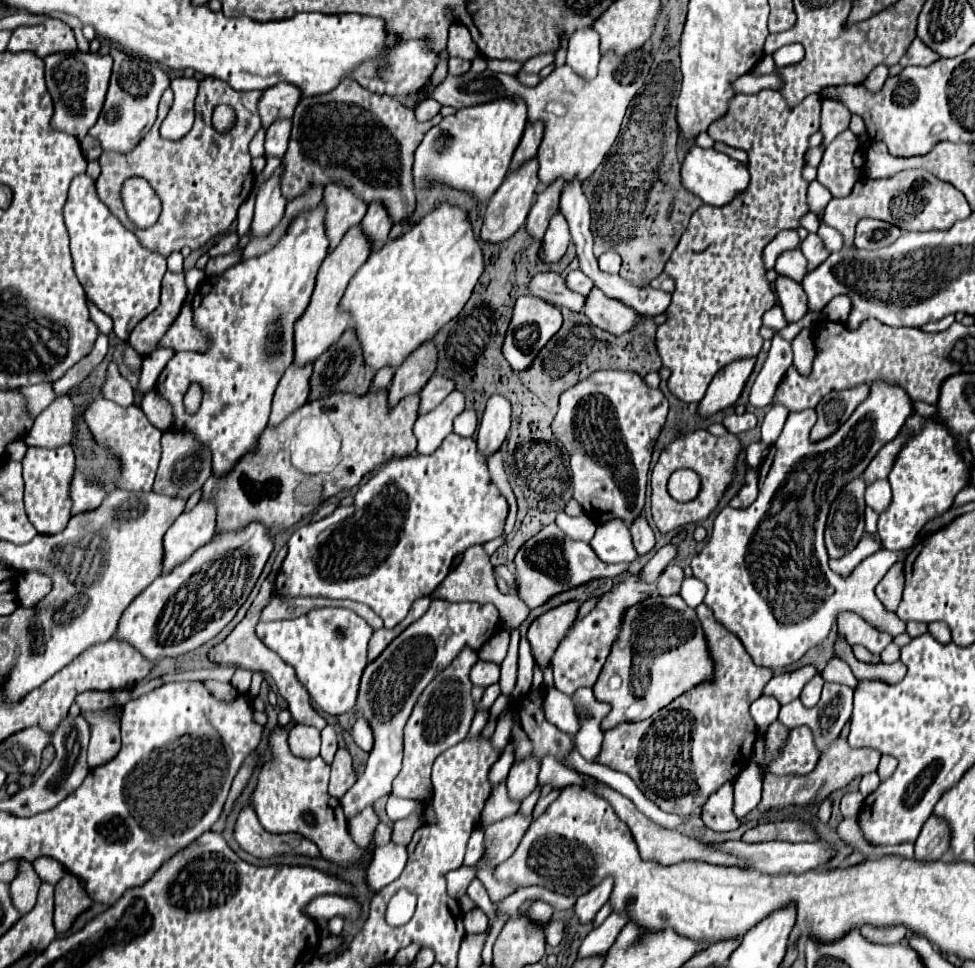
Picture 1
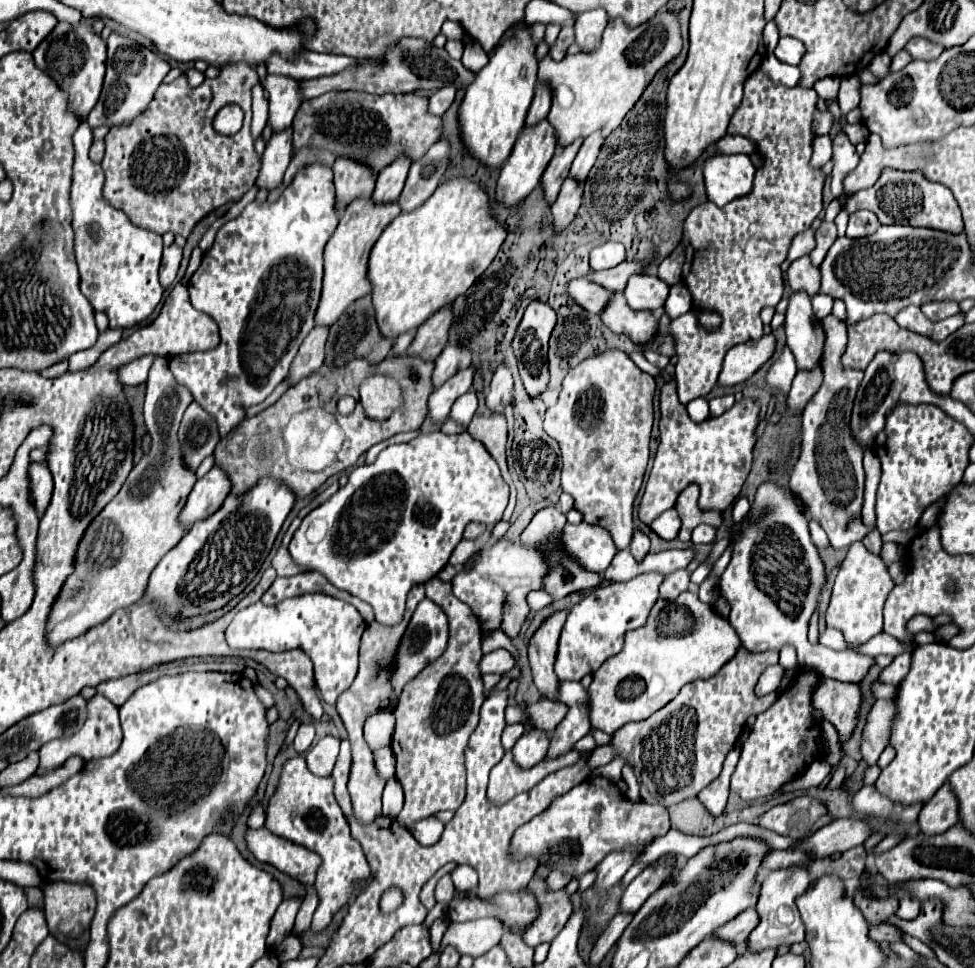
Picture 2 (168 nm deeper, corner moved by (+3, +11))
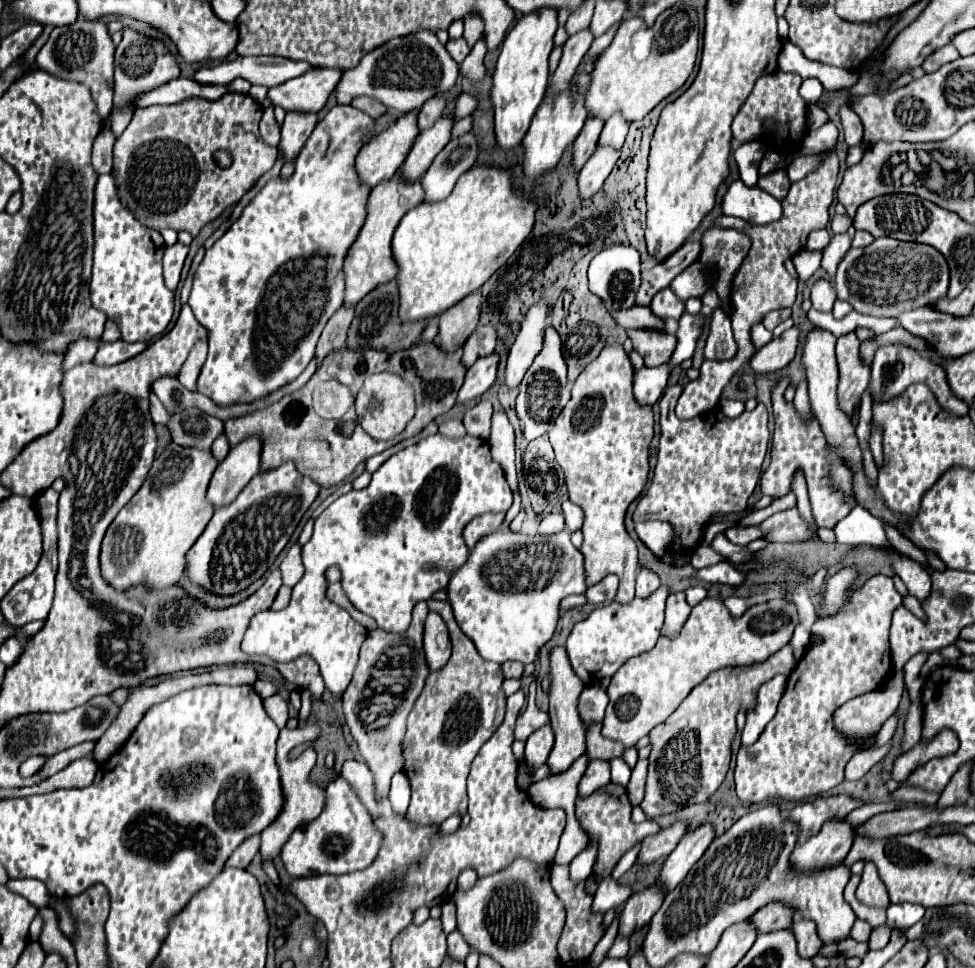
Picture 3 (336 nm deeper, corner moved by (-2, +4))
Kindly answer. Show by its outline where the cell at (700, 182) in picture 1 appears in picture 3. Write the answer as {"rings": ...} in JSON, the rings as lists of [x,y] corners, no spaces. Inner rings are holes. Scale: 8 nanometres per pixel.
{"rings":[[[734,179],[722,197],[722,213],[742,217],[750,223],[770,223],[780,219],[780,201],[758,185],[748,187],[744,181]]]}

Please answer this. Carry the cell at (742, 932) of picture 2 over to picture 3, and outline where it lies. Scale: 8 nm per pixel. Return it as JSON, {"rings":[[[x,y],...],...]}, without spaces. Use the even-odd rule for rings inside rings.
{"rings":[[[768,903],[768,907],[762,907],[760,911],[756,911],[756,915],[752,915],[750,923],[754,925],[756,933],[772,933],[772,931],[790,927],[792,917],[794,917],[794,911],[788,905]]]}

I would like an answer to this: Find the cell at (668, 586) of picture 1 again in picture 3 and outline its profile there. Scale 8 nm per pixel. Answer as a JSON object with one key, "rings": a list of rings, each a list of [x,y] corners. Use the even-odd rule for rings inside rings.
{"rings":[[[684,591],[672,593],[666,601],[666,621],[662,627],[662,635],[670,635],[670,637],[676,635],[680,631],[680,627],[684,625],[684,621],[688,619],[690,611],[692,611],[692,607],[688,605]]]}

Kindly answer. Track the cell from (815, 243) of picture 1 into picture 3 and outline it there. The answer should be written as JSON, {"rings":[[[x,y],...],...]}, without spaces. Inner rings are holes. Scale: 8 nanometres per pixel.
{"rings":[[[840,233],[840,235],[834,235],[832,241],[828,243],[828,247],[824,249],[824,257],[822,257],[822,269],[834,277],[836,275],[836,267],[840,263],[840,259],[844,257],[844,253],[850,249],[850,237],[846,233]]]}

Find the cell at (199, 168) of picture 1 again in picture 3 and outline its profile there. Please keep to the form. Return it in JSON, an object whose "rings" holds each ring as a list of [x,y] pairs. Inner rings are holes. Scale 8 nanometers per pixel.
{"rings":[[[228,93],[224,95],[224,99],[216,99],[216,101],[206,101],[206,99],[184,99],[184,103],[174,103],[174,105],[152,105],[152,107],[144,107],[144,109],[136,109],[134,111],[134,117],[132,121],[128,123],[128,127],[124,129],[124,133],[116,139],[116,145],[114,145],[114,169],[112,169],[112,177],[116,179],[116,187],[118,187],[118,197],[120,197],[120,203],[132,211],[132,215],[148,229],[154,229],[154,231],[160,231],[160,229],[174,229],[174,231],[188,231],[192,237],[198,235],[198,231],[214,221],[224,209],[236,205],[254,185],[256,181],[276,163],[276,157],[278,157],[278,149],[276,147],[268,147],[260,135],[258,135],[258,121],[262,117],[262,107],[256,105],[256,101],[250,97],[250,95],[242,95],[242,93]],[[216,151],[228,151],[232,155],[232,165],[228,169],[222,169],[222,167],[216,167],[216,159],[214,159],[214,153]]]}

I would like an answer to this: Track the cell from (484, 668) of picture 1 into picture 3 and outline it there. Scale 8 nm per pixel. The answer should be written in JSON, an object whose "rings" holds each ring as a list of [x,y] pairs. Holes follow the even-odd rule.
{"rings":[[[516,661],[502,663],[500,667],[502,667],[502,675],[504,675],[504,677],[514,677],[514,679],[520,679],[522,669],[524,669],[524,665],[522,665],[522,663],[516,663]]]}

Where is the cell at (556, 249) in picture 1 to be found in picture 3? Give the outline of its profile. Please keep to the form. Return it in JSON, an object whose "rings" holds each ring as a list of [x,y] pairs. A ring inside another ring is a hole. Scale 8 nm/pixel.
{"rings":[[[598,147],[592,153],[588,163],[578,173],[580,199],[590,199],[596,191],[602,189],[602,183],[610,175],[610,171],[614,169],[618,155],[620,155],[620,151],[614,151],[610,147]]]}

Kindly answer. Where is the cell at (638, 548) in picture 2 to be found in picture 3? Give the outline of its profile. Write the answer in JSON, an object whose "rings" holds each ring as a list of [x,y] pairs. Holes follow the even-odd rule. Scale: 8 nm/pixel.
{"rings":[[[640,567],[638,579],[636,579],[636,595],[638,597],[648,597],[652,591],[660,587],[660,579],[656,573],[652,573],[648,567]]]}

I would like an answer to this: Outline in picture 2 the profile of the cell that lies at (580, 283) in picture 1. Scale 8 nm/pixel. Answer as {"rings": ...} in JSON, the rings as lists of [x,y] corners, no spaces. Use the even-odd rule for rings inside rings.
{"rings":[[[639,260],[639,262],[623,262],[619,268],[603,270],[603,272],[591,272],[593,282],[601,284],[603,288],[611,292],[623,292],[627,286],[627,280],[635,274],[643,274],[645,268],[651,264],[651,260]]]}

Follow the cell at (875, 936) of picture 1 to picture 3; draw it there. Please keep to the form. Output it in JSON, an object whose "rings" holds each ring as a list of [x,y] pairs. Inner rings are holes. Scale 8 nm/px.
{"rings":[[[866,861],[866,865],[864,865],[862,881],[860,881],[858,889],[856,889],[856,899],[862,901],[864,905],[878,907],[878,909],[886,909],[890,905],[888,891],[884,887],[882,879],[878,877],[876,865],[872,861]]]}

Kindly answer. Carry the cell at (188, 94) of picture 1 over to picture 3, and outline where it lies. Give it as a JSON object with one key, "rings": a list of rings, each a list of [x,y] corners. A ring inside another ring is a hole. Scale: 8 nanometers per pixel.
{"rings":[[[172,79],[168,83],[164,83],[162,87],[142,95],[136,101],[136,107],[148,107],[148,105],[168,105],[168,103],[178,103],[184,101],[186,97],[204,97],[204,99],[220,99],[228,89],[220,87],[220,85],[208,85],[204,87],[204,83],[196,83],[194,79]]]}

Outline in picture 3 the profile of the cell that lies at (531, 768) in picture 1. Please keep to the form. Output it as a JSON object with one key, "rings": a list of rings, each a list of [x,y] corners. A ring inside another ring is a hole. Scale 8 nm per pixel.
{"rings":[[[550,725],[534,731],[528,741],[526,741],[526,753],[524,753],[524,759],[526,763],[536,769],[540,767],[542,763],[546,763],[550,751],[552,751],[552,745],[554,745],[554,733],[550,729]]]}

